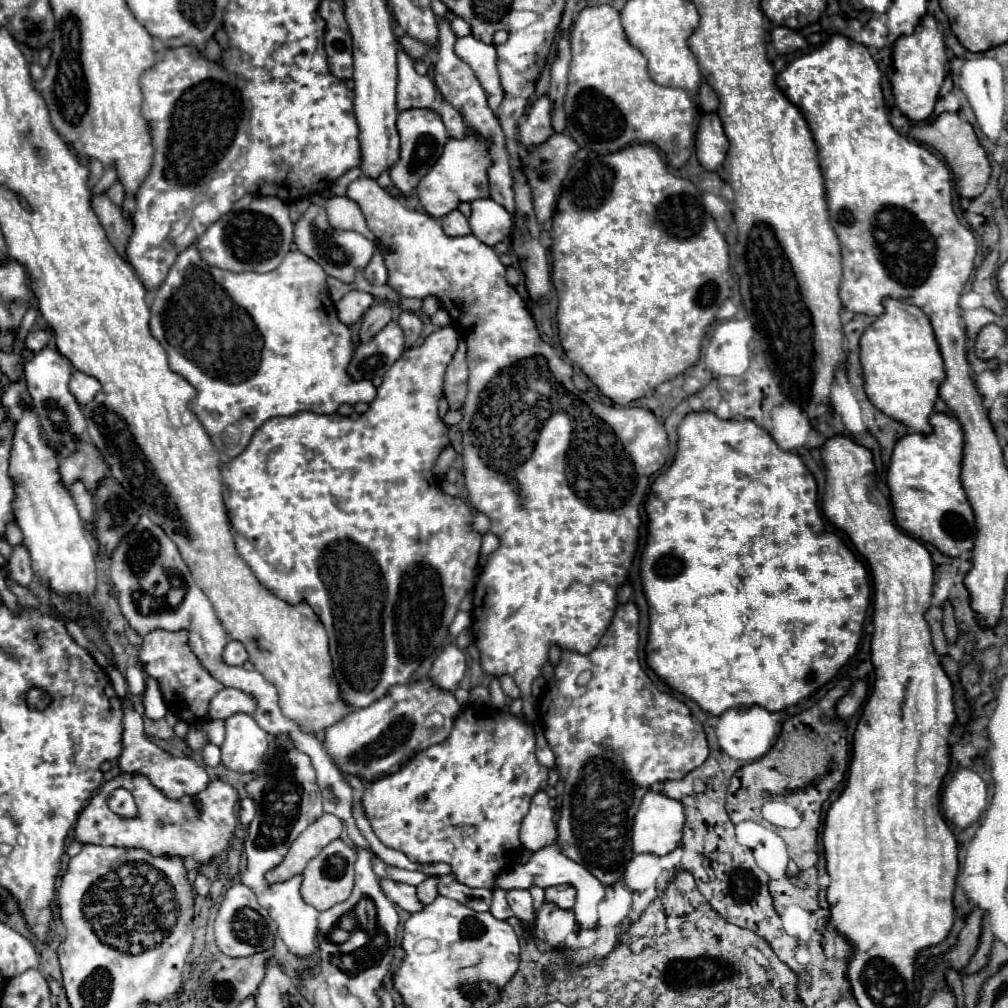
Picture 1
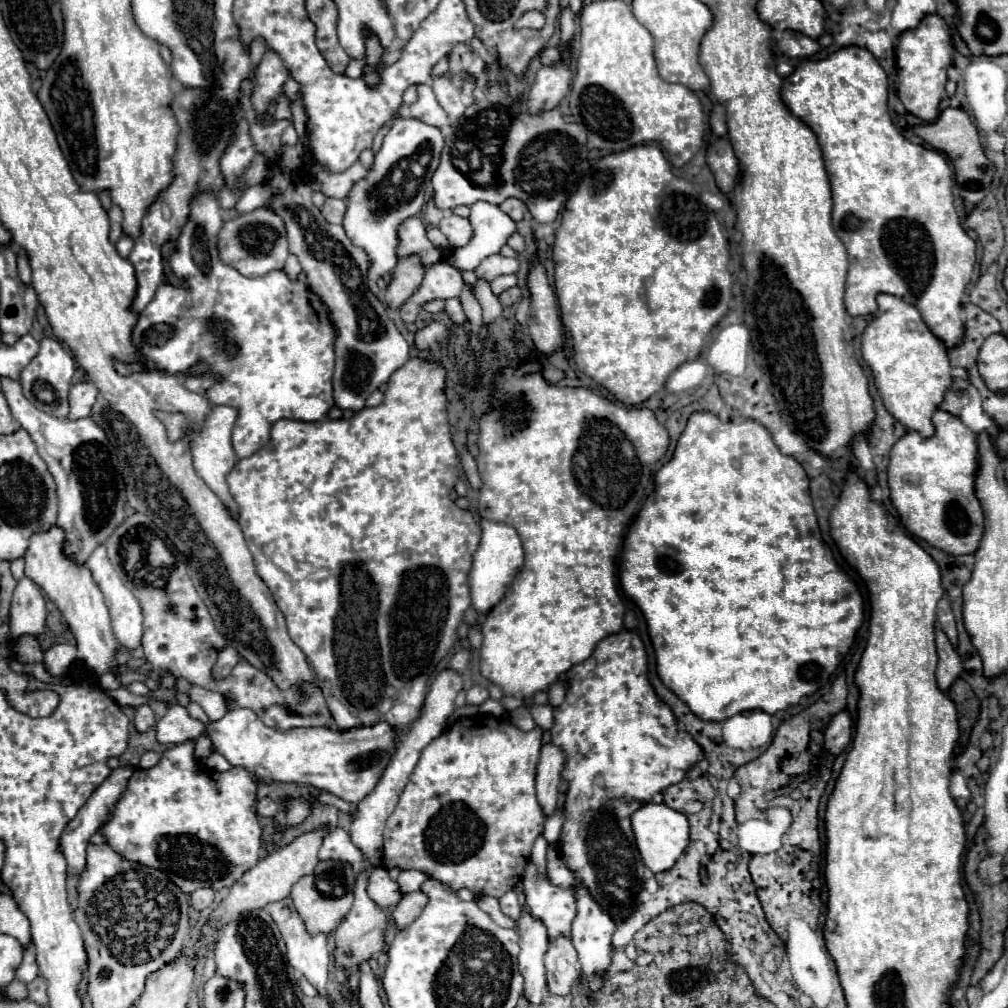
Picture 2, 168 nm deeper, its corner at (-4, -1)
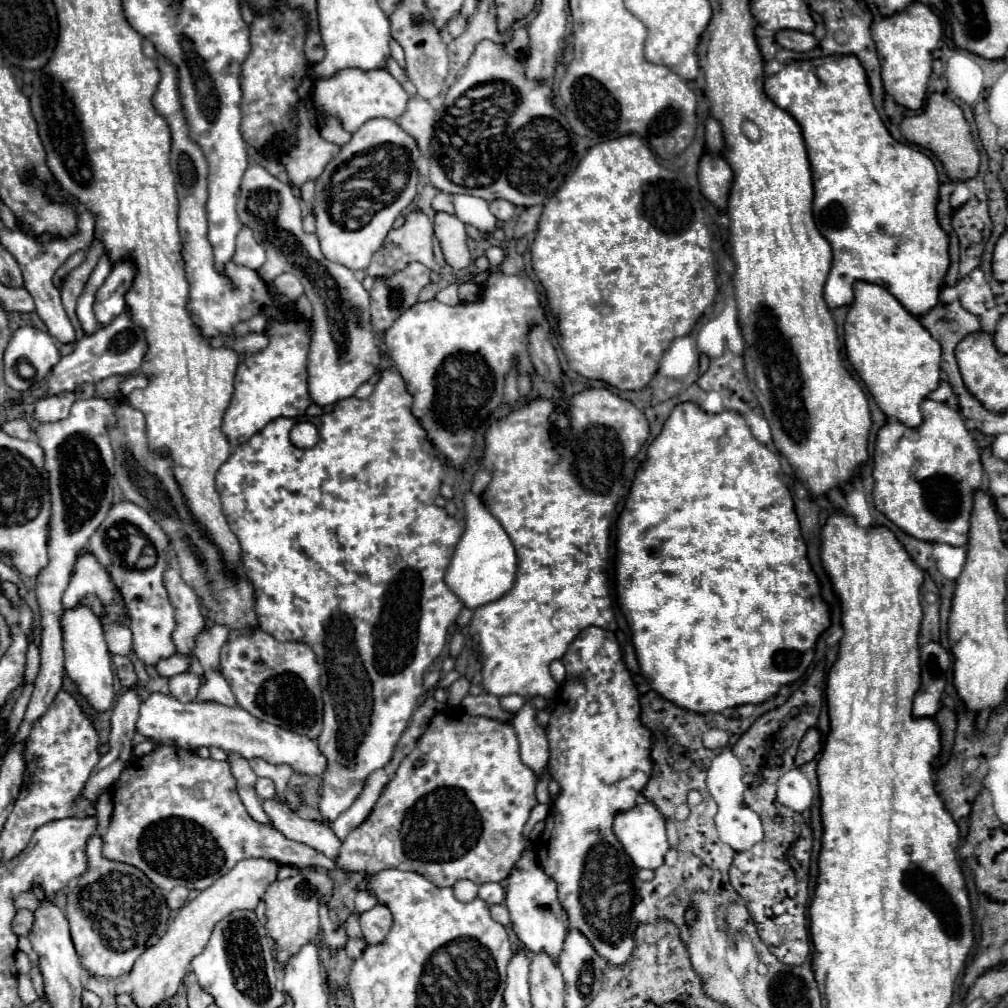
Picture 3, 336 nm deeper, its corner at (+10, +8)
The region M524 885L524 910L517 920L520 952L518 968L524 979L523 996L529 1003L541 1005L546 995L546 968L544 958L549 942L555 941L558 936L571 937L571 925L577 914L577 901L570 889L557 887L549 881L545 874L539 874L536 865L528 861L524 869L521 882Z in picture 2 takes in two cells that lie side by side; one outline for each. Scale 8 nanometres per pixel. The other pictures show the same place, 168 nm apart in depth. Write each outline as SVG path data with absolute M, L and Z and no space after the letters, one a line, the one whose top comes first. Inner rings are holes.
M532 861L526 864L520 885L524 885L526 895L526 901L523 897L524 909L546 927L549 942L555 941L558 936L571 937L571 925L577 914L577 901L572 891L553 885L545 874L539 874Z
M523 910L517 920L520 952L518 968L524 979L523 996L529 1003L541 1005L546 995L546 968L544 958L549 947L546 927Z

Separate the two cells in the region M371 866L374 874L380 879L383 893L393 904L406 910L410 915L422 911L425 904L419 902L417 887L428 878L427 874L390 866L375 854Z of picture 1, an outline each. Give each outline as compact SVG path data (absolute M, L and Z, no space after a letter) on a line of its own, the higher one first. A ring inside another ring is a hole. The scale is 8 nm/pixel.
M373 855L371 861L371 866L373 867L374 874L378 879L389 879L394 882L401 882L404 884L411 884L412 886L418 887L423 880L428 878L427 874L423 872L411 871L402 868L397 868L396 866L390 866L379 858L378 855Z
M380 879L380 887L393 904L406 910L410 915L422 911L424 908L425 904L419 902L416 886L394 882L389 879Z

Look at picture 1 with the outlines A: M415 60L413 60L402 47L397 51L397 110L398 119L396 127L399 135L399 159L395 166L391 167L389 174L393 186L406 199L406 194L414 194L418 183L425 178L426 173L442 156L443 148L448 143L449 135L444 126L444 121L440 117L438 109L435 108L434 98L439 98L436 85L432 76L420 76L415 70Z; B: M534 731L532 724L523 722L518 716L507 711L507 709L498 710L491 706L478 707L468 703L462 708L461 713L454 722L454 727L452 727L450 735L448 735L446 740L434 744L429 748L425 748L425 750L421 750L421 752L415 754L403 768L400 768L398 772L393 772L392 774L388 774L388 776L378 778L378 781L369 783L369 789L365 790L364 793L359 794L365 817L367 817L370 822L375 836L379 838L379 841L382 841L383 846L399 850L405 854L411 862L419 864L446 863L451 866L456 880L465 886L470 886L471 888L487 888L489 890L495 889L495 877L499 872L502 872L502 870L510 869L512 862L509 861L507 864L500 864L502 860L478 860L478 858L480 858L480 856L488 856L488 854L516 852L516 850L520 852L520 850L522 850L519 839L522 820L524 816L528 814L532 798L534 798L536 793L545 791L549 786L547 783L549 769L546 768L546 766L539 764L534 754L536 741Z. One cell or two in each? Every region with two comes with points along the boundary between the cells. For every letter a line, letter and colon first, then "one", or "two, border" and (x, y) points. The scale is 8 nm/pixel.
A: two, border (434, 108), (415, 107), (403, 109), (399, 112)
B: one

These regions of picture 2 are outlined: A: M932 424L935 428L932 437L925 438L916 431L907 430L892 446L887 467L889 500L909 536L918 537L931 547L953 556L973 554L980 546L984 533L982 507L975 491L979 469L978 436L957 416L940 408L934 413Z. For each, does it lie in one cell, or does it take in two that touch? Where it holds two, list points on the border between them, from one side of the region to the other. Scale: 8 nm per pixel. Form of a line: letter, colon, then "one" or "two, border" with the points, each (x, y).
A: one

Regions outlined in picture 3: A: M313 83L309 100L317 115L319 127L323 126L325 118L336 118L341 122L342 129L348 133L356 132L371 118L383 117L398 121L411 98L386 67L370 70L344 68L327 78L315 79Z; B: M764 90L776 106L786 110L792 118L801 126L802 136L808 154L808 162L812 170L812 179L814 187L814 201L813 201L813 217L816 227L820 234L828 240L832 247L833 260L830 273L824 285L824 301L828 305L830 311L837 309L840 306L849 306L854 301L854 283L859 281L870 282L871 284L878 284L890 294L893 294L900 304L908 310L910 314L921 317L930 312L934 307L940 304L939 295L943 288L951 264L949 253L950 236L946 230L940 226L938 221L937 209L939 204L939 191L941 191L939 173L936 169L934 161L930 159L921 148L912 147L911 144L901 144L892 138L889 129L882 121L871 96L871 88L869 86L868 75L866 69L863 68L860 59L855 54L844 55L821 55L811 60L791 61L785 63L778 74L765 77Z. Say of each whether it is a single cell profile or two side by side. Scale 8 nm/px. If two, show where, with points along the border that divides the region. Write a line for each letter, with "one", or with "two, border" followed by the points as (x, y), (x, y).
A: one
B: one

